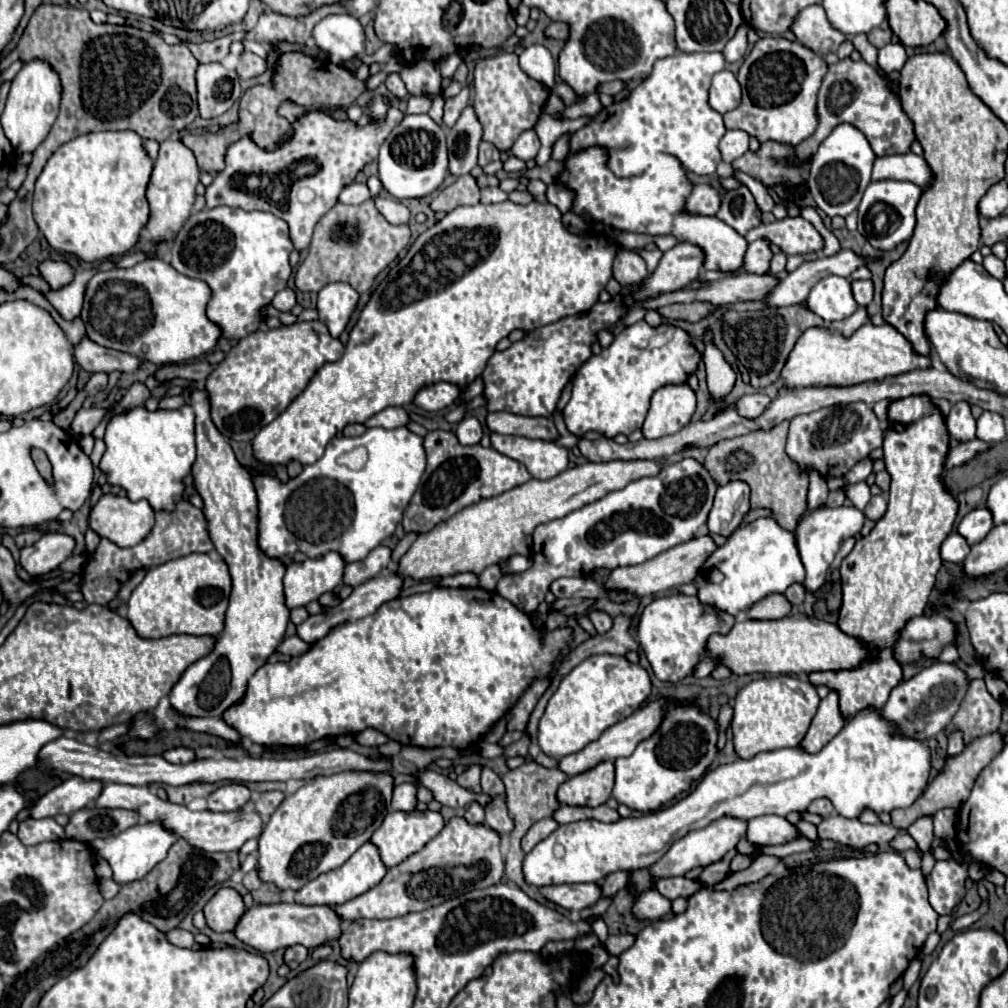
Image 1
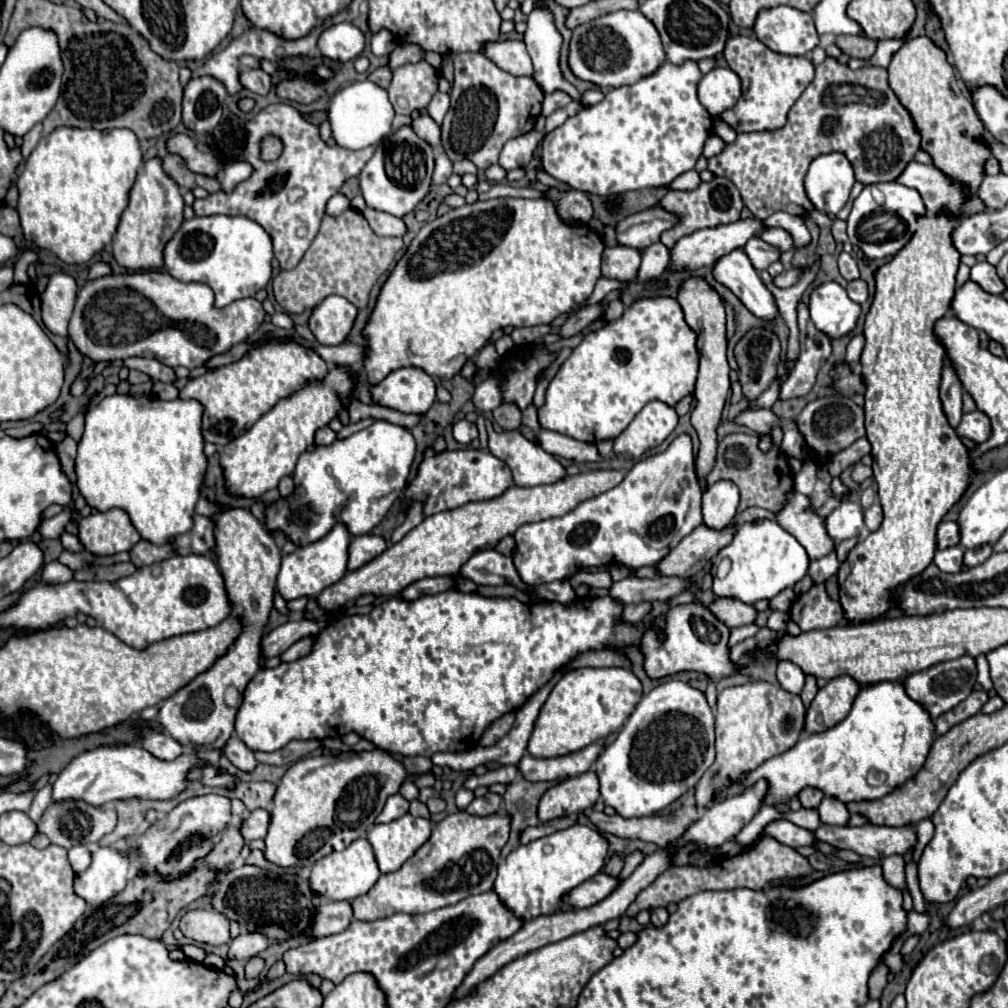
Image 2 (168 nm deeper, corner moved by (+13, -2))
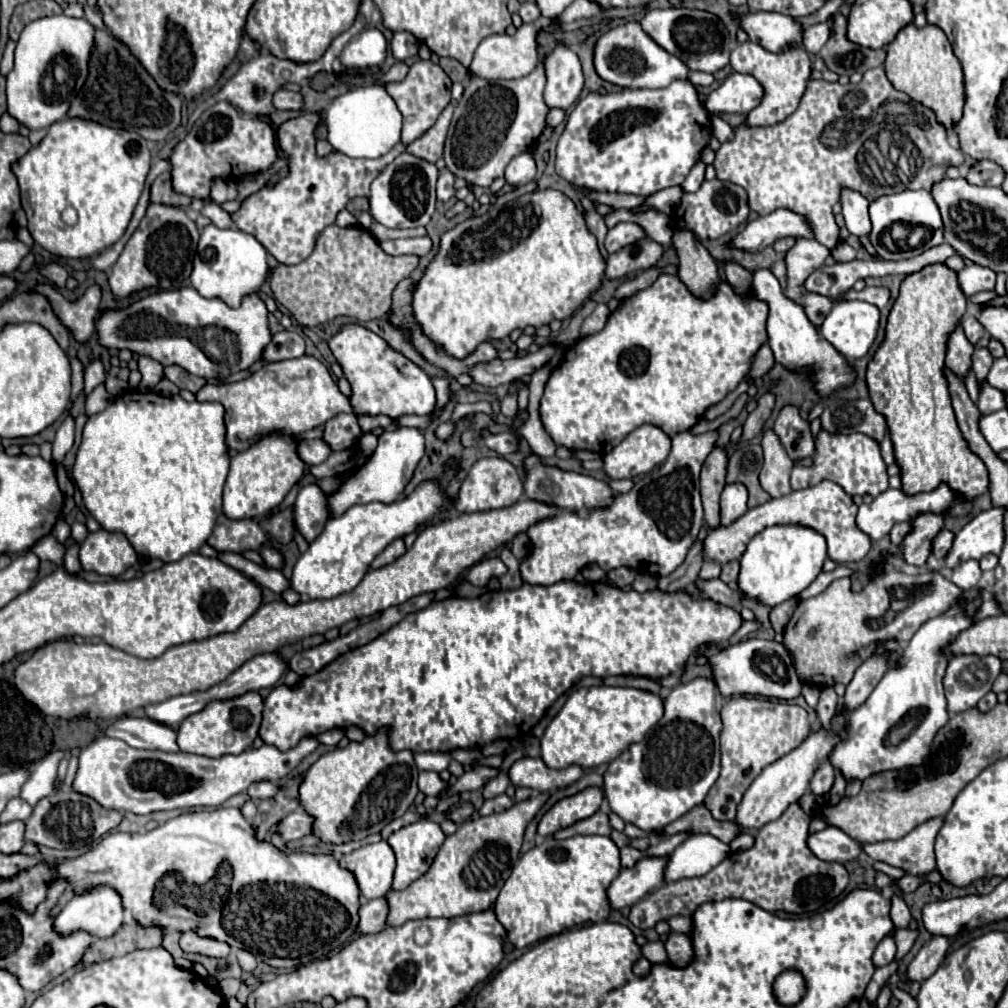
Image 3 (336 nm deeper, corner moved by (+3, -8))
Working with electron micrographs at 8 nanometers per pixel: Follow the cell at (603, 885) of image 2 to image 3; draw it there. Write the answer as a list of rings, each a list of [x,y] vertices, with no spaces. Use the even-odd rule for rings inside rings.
[[[641,858],[637,866],[623,868],[611,882],[607,898],[613,910],[637,904],[647,892],[663,884],[663,868],[667,858]]]

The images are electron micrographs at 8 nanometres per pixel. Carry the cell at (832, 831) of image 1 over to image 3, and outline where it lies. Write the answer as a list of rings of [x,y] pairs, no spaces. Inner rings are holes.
[[[933,818],[919,824],[899,840],[883,840],[875,844],[861,844],[861,850],[871,860],[881,860],[889,866],[903,868],[907,874],[927,874],[935,870],[933,844],[943,818]]]

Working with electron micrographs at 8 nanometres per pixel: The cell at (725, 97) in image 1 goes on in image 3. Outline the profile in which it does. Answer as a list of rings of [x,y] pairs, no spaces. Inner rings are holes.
[[[733,72],[725,78],[725,82],[711,90],[711,94],[707,94],[707,102],[705,102],[705,108],[709,110],[709,114],[749,114],[759,102],[761,102],[761,84],[749,76],[749,74],[739,74],[739,72]]]

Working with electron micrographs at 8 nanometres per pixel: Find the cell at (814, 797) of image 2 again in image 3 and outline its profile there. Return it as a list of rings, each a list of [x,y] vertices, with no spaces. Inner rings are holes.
[[[821,762],[819,768],[815,770],[811,782],[809,782],[811,792],[817,794],[817,796],[827,796],[831,786],[833,786],[833,778],[835,778],[833,766],[829,766],[829,762]]]

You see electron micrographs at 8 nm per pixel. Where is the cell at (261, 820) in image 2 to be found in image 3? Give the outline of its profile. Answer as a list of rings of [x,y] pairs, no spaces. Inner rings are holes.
[[[297,810],[297,812],[291,812],[291,814],[287,814],[285,818],[279,820],[277,832],[285,840],[287,848],[295,850],[305,840],[305,836],[309,836],[309,826],[311,824],[313,824],[313,818],[309,818],[309,814],[305,814],[303,810]]]

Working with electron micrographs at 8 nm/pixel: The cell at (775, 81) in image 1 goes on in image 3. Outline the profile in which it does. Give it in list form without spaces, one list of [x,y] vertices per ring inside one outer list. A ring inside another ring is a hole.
[[[743,42],[731,52],[731,68],[741,74],[751,74],[763,86],[761,104],[745,118],[747,126],[773,126],[791,116],[811,80],[811,58],[803,48],[791,48],[783,54],[773,54],[755,42]]]

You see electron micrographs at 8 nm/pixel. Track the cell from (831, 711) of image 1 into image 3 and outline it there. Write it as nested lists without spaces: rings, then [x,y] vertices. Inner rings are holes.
[[[873,656],[867,658],[853,674],[853,680],[847,684],[845,694],[841,696],[841,704],[837,708],[837,712],[841,714],[849,714],[853,712],[857,706],[861,706],[869,694],[873,692],[873,688],[879,684],[881,676],[887,670],[887,656]]]

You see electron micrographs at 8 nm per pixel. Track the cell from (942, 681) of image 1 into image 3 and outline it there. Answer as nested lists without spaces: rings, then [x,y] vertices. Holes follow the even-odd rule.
[[[957,656],[949,660],[943,686],[947,712],[959,714],[973,708],[993,686],[1001,674],[1001,660],[993,656]]]

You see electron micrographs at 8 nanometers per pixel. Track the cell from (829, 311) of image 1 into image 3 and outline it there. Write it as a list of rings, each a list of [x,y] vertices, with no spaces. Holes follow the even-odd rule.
[[[839,300],[821,324],[821,336],[847,360],[867,354],[879,326],[879,310],[861,300]]]

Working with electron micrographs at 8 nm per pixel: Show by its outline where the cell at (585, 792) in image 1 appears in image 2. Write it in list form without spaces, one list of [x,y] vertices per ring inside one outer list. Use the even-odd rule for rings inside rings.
[[[585,772],[575,778],[567,778],[549,788],[539,802],[539,822],[549,822],[561,816],[579,814],[591,808],[599,798],[599,780],[595,772]]]

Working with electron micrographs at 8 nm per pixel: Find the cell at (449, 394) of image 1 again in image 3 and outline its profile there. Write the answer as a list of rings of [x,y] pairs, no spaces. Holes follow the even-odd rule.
[[[343,324],[341,330],[329,340],[329,348],[341,364],[351,388],[351,404],[357,414],[387,414],[391,418],[403,414],[427,416],[435,408],[435,388],[431,378],[411,360],[387,346],[375,332],[361,324]]]

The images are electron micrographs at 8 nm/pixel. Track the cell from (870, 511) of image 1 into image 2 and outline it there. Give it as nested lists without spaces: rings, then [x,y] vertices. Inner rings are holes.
[[[875,502],[871,508],[865,510],[865,522],[867,522],[867,528],[869,528],[871,532],[875,532],[875,530],[879,528],[881,520],[883,520],[883,508],[881,508],[879,502]]]

